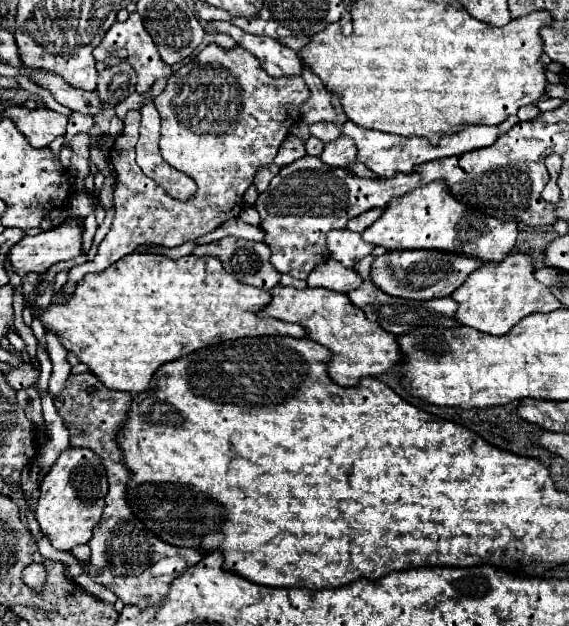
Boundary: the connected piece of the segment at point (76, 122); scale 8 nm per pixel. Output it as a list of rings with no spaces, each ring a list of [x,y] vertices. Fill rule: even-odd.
[[[72,113],[68,117],[68,129],[66,129],[66,135],[64,135],[64,145],[70,147],[74,135],[78,133],[88,133],[92,127],[94,127],[94,117],[88,117],[88,115],[80,115],[80,113]]]

